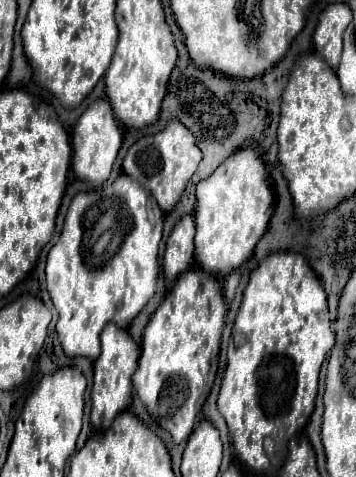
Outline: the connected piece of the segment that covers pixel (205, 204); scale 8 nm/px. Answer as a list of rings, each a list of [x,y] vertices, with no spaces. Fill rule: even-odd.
[[[244,145],[244,149],[232,153],[208,179],[198,183],[196,197],[196,261],[206,273],[226,275],[252,255],[272,217],[274,193],[260,149]]]

